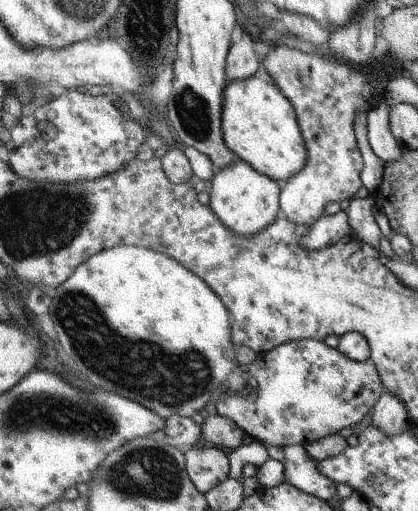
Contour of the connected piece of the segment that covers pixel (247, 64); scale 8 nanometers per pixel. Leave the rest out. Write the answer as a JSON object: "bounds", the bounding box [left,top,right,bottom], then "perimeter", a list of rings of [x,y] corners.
{"bounds":[227,29,262,80],"perimeter":[[[241,29],[233,42],[227,59],[227,79],[242,80],[262,71],[260,60],[253,50],[254,38]]]}

